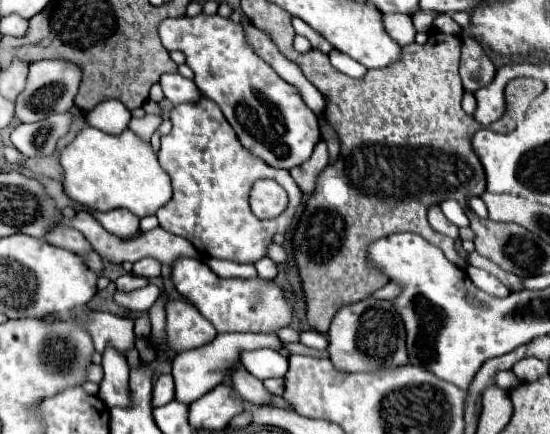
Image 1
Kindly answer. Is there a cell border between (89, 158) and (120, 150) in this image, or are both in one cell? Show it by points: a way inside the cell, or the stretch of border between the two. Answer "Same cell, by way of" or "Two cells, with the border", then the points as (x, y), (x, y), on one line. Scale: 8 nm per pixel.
Same cell, by way of (105, 159)

